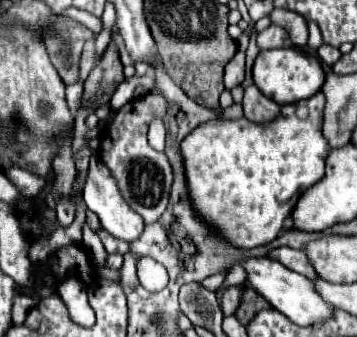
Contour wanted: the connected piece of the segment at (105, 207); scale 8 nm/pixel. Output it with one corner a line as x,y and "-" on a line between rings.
94,154
90,158
90,172
86,178
86,186
84,186
84,194
82,194
88,210
92,210
98,218
100,224
106,232
110,232
114,238
120,238
128,244
132,244
134,240
138,240
144,232
144,222
138,214
134,214
134,210
130,210
130,206
126,206
124,198
118,194
118,186
114,182
114,178
110,178
110,172
106,170
106,166
102,166
102,162
98,162
98,156

